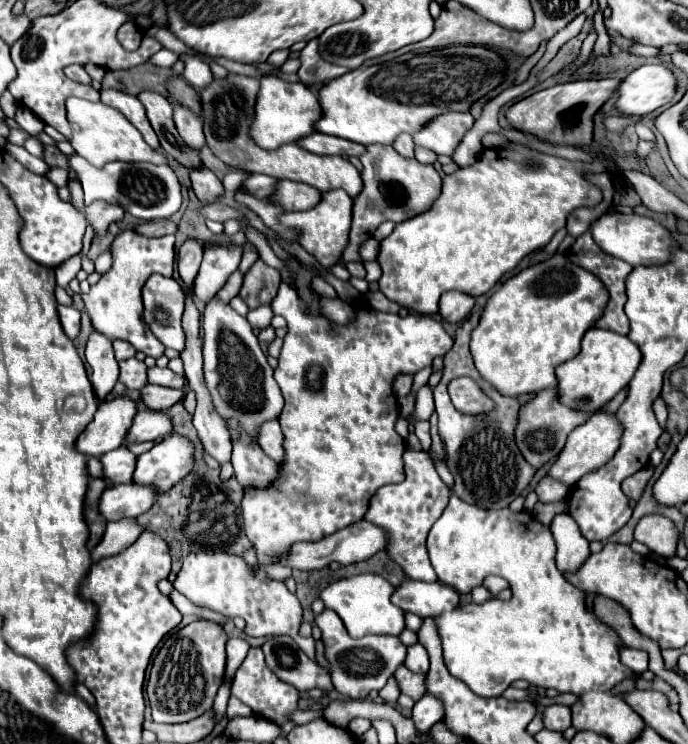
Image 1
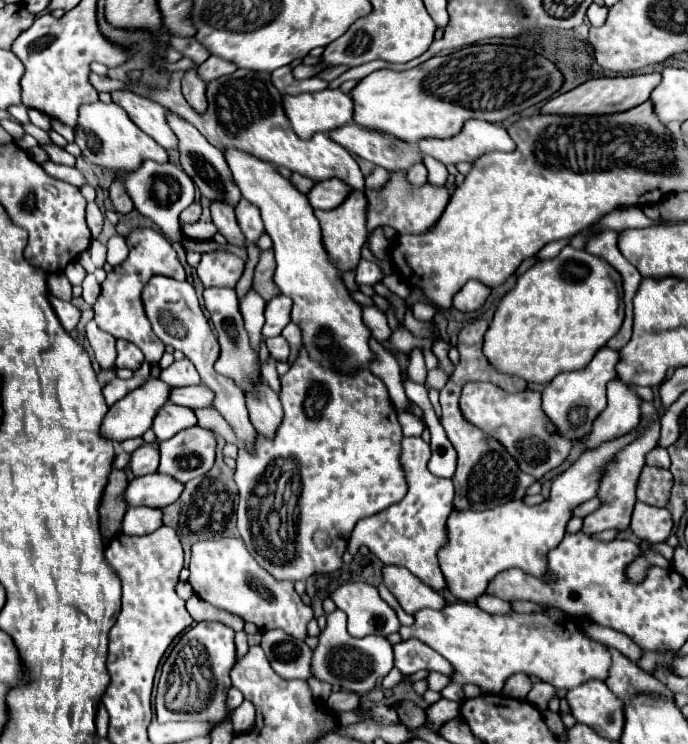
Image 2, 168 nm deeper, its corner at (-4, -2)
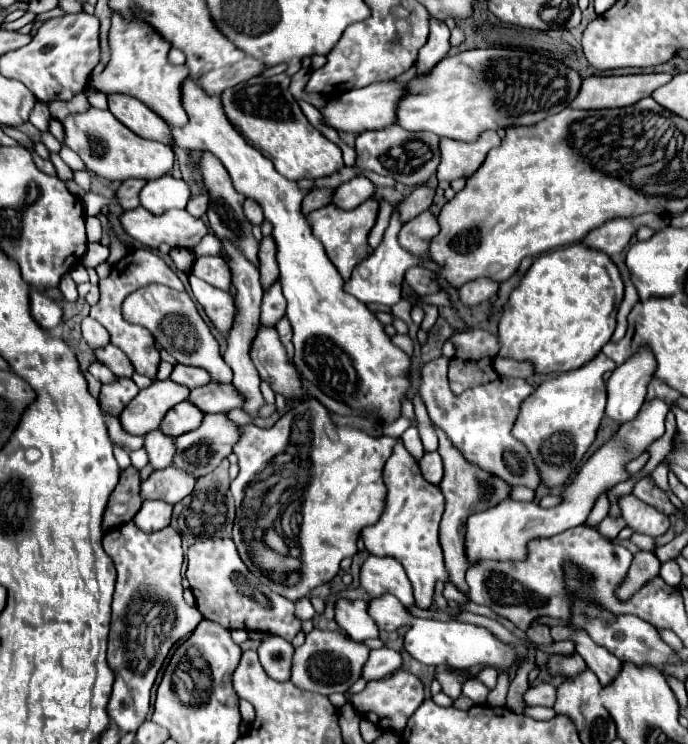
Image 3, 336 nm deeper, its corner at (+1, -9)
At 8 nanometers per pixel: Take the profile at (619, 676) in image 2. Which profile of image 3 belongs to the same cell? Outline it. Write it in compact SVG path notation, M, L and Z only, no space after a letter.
M553 626L551 628L551 636L553 640L575 640L577 644L577 652L583 656L583 660L587 662L587 666L597 674L601 686L607 686L609 682L613 682L613 678L619 674L623 662L613 656L609 650L605 650L603 646L595 644L585 630L571 630L569 626Z

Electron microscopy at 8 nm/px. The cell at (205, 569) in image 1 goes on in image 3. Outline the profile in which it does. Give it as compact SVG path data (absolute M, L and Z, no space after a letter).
M213 538L213 540L199 540L187 550L187 572L185 572L191 592L197 602L197 610L203 614L203 618L221 624L227 630L247 630L247 632L269 632L277 634L285 640L293 640L301 632L301 620L295 616L295 604L275 592L271 588L263 586L243 564L243 560L237 554L237 548L231 538Z

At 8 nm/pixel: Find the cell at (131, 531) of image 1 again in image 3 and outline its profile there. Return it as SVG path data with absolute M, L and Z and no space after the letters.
M147 500L147 502L143 502L141 510L135 514L133 522L143 532L157 532L157 530L163 530L165 526L169 526L171 510L173 510L173 506L169 506L167 502Z

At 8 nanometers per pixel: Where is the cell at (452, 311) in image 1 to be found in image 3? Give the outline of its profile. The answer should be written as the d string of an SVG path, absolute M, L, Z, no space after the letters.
M489 278L471 280L459 288L459 300L461 300L461 304L473 308L473 306L479 306L481 302L487 302L497 292L497 288L499 288L499 284Z

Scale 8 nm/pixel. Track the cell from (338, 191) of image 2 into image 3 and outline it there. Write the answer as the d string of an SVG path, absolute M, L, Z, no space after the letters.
M355 176L351 182L341 184L339 188L335 188L331 202L333 206L339 206L341 210L353 210L355 206L359 206L363 200L371 198L375 192L375 186L363 178L363 176Z

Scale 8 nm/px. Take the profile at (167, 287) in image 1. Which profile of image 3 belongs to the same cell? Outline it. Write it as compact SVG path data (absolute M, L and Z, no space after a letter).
M149 284L133 294L129 294L123 302L123 316L131 324L139 324L147 328L157 344L167 350L177 362L189 364L189 366L201 366L211 374L213 382L231 382L233 374L229 366L225 364L219 344L213 338L209 326L205 320L199 316L195 302L187 292L177 292L173 288L167 288L163 284Z

